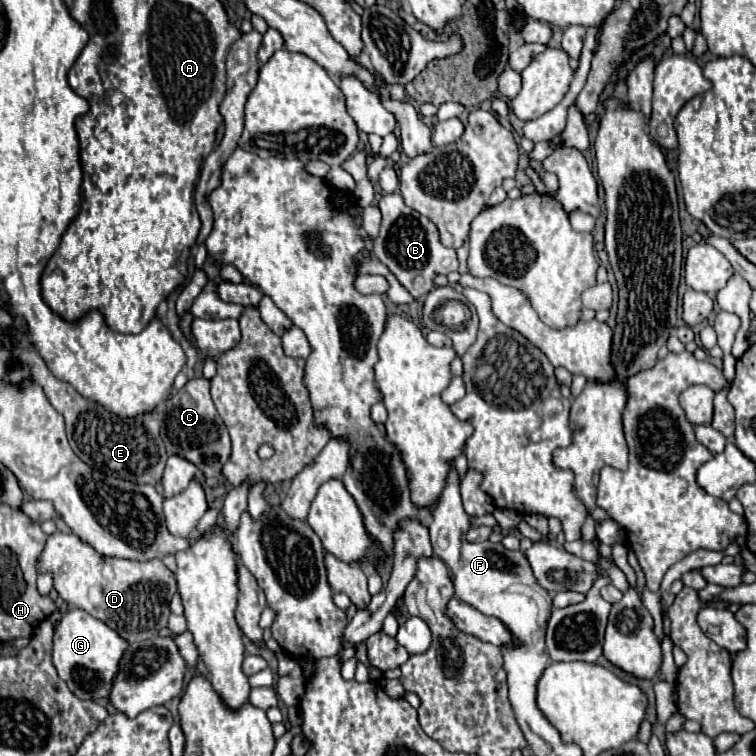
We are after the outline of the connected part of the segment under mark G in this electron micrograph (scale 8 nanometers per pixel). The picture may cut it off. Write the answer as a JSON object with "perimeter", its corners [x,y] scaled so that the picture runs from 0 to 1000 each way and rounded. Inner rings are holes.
{"perimeter":[[[93,807],[82,815],[79,828],[71,836],[69,876],[77,894],[90,905],[98,921],[108,926],[143,926],[151,897],[156,892],[159,870],[164,868],[169,852],[148,831],[140,831],[132,820],[124,820],[116,810]]]}

